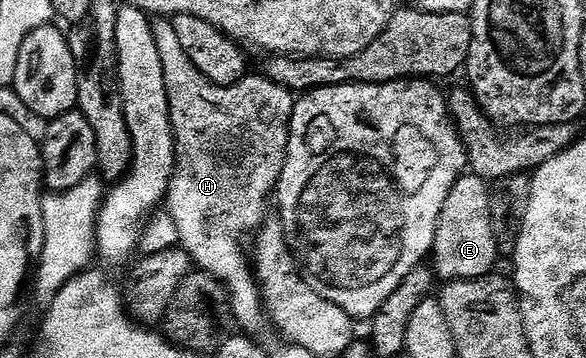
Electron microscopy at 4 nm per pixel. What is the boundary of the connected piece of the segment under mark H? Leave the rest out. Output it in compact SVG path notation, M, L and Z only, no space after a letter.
M164 16L152 19L155 48L159 48L159 61L163 64L163 78L167 88L169 119L173 129L173 143L177 149L177 163L169 192L164 205L169 206L169 218L177 233L180 249L186 250L196 269L215 276L229 294L233 309L233 320L248 335L258 336L271 323L265 313L265 303L261 300L261 288L251 265L251 258L245 255L245 241L250 241L266 221L265 209L271 206L271 199L277 189L277 182L283 172L289 143L289 121L293 115L294 95L286 88L275 84L269 78L246 76L236 86L217 86L209 82L191 64L191 56L183 52L179 45L179 35L172 21Z

